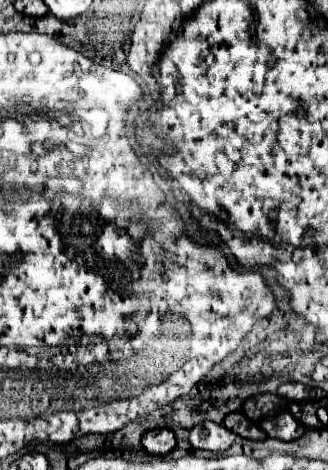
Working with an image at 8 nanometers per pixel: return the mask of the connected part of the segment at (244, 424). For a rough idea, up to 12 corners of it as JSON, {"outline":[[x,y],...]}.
{"outline":[[230,413],[224,425],[244,439],[266,439],[258,423]]}

